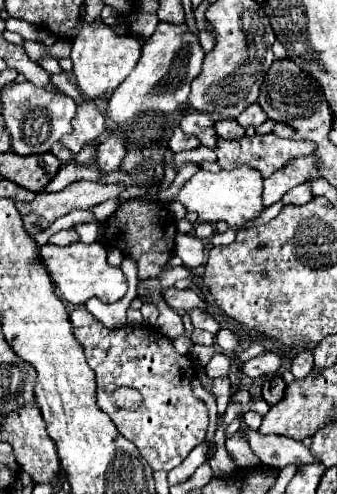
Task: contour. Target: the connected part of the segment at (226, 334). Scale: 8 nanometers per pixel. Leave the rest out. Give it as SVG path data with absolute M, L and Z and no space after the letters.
M221 329L219 333L217 333L217 345L223 349L223 351L235 351L237 349L237 345L239 345L239 339L235 337L235 333L231 333L231 331L227 331L227 329Z

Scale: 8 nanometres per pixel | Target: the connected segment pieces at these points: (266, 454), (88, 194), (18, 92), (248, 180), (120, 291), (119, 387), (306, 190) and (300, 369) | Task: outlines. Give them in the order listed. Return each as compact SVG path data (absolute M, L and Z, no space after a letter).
M249 427L239 429L239 431L243 433L245 441L253 449L253 453L267 467L283 469L289 463L297 463L301 467L301 465L307 465L307 463L315 461L315 459L311 459L311 451L301 441L295 441L291 437L263 435L263 433L259 433L255 429L249 429Z
M77 181L77 183L71 183L69 187L65 187L59 193L39 191L37 197L31 203L19 203L19 201L15 201L15 207L21 213L25 231L29 235L37 235L39 231L45 231L57 217L63 217L63 215L67 215L73 209L91 209L93 205L103 203L107 199L117 199L123 189L125 189L123 185L103 185L103 183L91 183L91 181Z
M29 81L3 85L1 103L3 103L3 119L7 131L11 133L13 151L19 155L47 153L53 143L57 143L65 133L71 133L71 119L77 113L77 103L69 95L61 91L39 89Z
M237 167L233 171L219 171L219 173L209 173L201 169L197 175L193 175L181 193L175 197L181 201L187 211L199 213L199 221L207 223L217 223L225 221L229 227L245 227L247 221L259 217L259 213L265 209L263 205L263 175L251 167Z
M73 243L69 247L43 245L39 249L39 259L45 265L53 285L61 291L63 299L71 305L85 305L91 297L101 299L103 303L115 303L127 293L127 279L119 267L111 267L105 257L105 247L101 243Z
M95 323L73 333L95 371L99 409L111 417L123 437L137 445L153 471L171 471L203 443L209 415L205 403L193 397L191 391L195 367L189 357L173 349L171 339L153 327L141 325L111 331Z
M303 183L303 185L297 185L293 187L291 191L287 191L287 195L281 199L285 205L305 205L313 199L313 191L311 191L311 185L309 183Z
M303 349L301 353L295 355L291 371L293 371L295 377L301 379L301 375L309 375L311 369L313 369L313 351L311 349Z

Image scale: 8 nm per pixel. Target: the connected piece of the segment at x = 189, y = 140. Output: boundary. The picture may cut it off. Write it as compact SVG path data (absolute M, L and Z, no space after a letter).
M175 129L173 131L173 137L169 139L169 143L167 143L175 153L181 153L181 151L187 151L187 149L197 149L201 143L199 143L199 139L195 137L195 135L187 135L187 133L183 133L181 129Z

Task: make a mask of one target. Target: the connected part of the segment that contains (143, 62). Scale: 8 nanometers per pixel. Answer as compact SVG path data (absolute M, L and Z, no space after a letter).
M161 21L155 33L143 45L141 59L137 61L135 69L127 75L127 79L115 89L109 101L109 119L113 125L121 125L137 117L141 111L161 109L161 111L175 111L181 103L187 101L189 85L199 75L199 67L203 63L205 51L199 43L197 35L191 35L191 29L181 23L165 23Z

